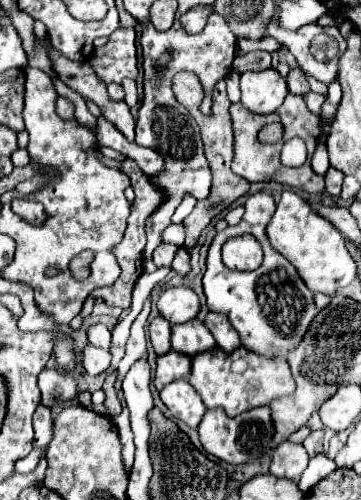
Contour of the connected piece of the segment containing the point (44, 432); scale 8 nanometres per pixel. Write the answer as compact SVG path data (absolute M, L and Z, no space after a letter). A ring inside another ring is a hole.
M43 405L37 407L35 415L33 415L33 423L35 423L35 439L33 439L33 447L47 447L49 441L53 439L53 419L51 419L51 411Z

